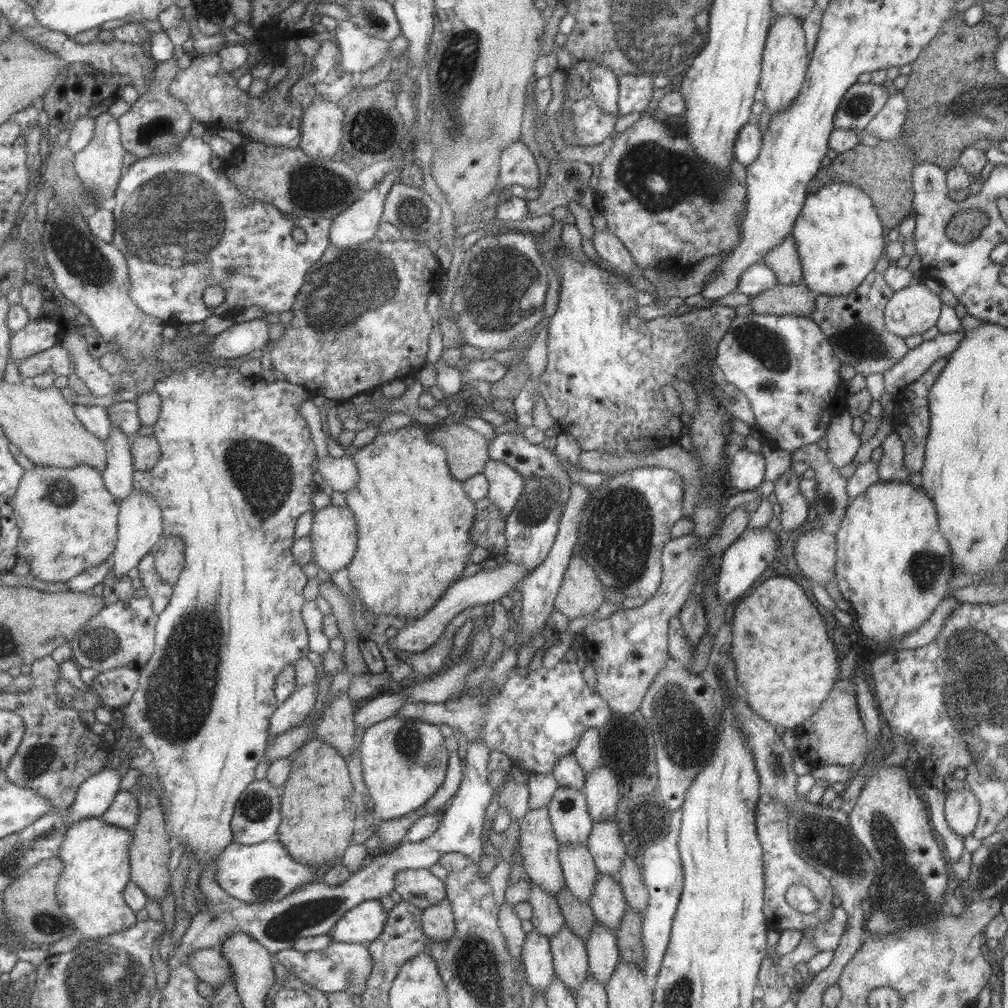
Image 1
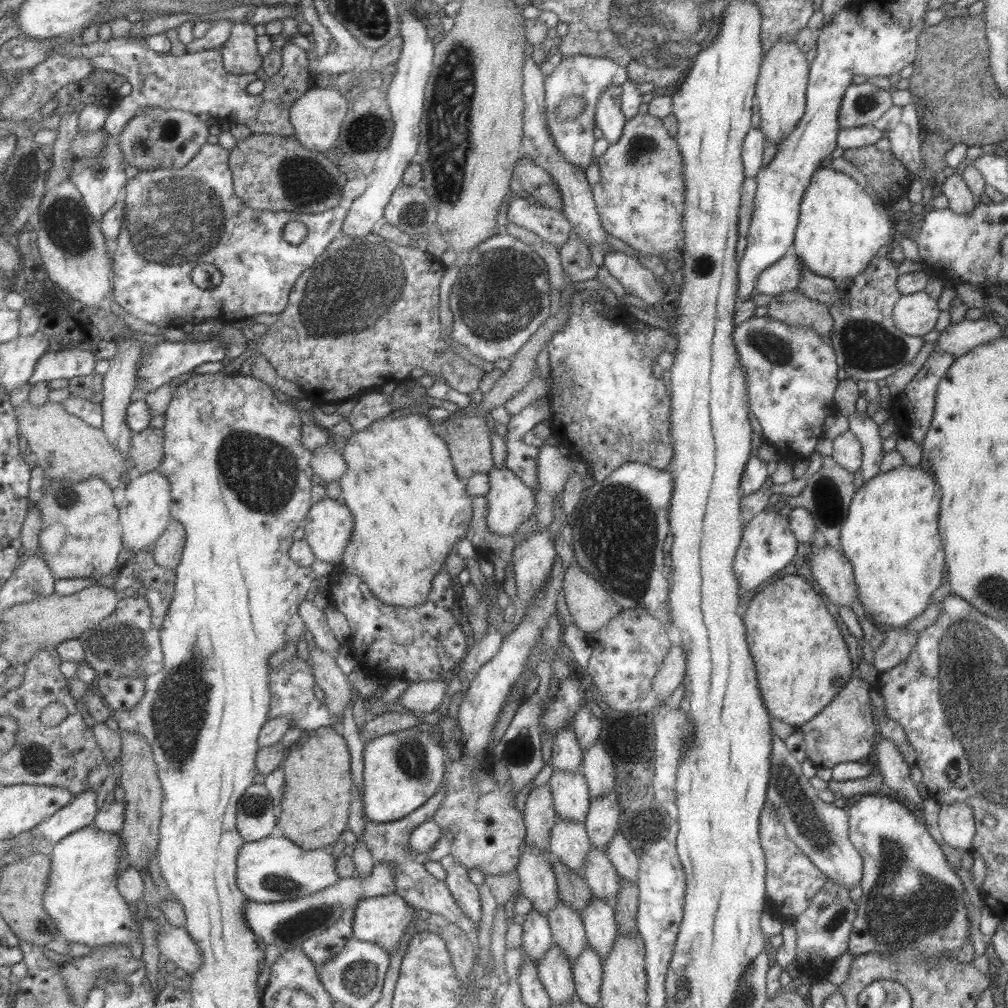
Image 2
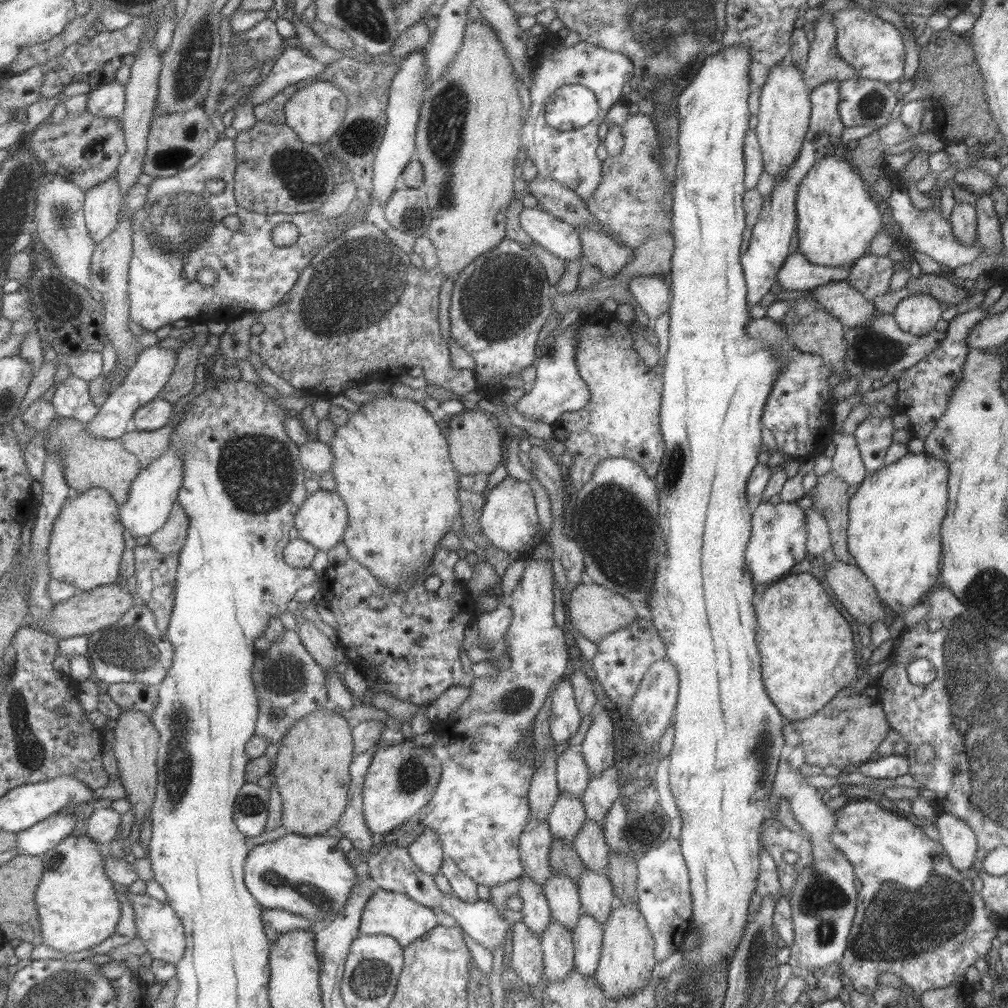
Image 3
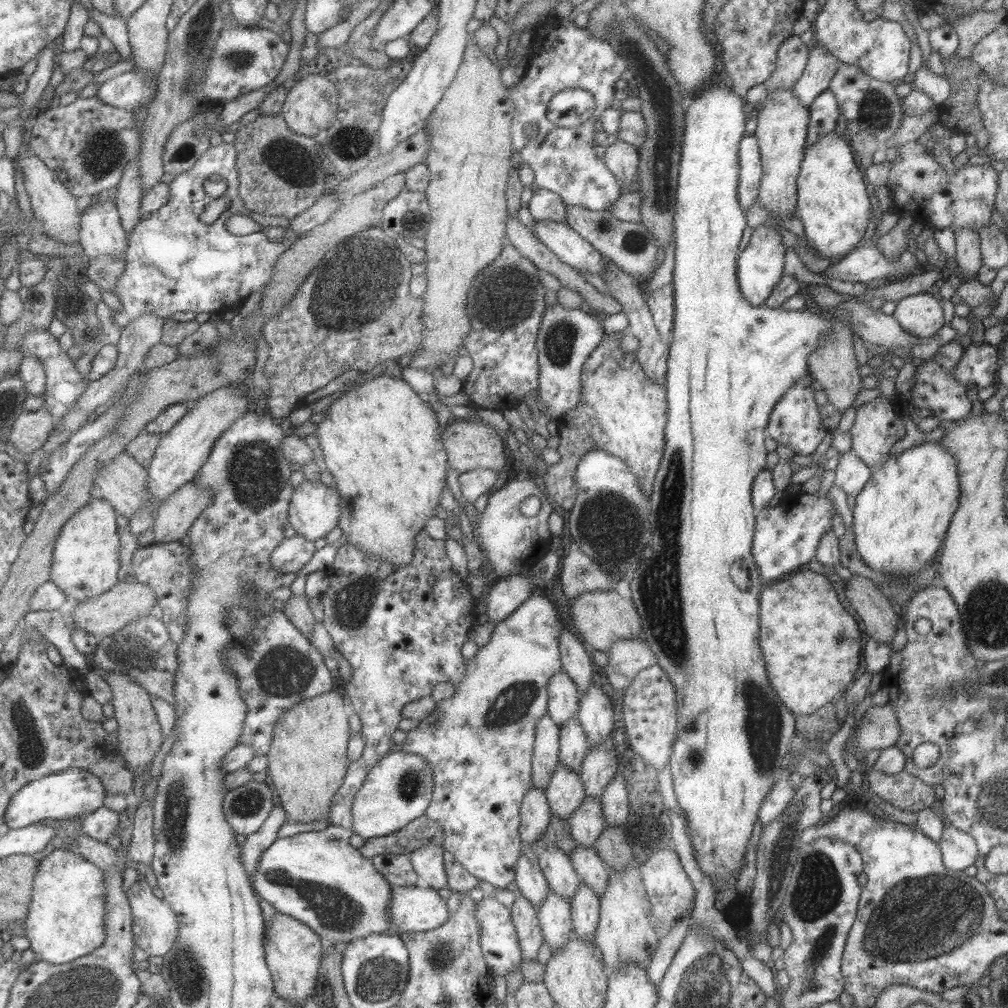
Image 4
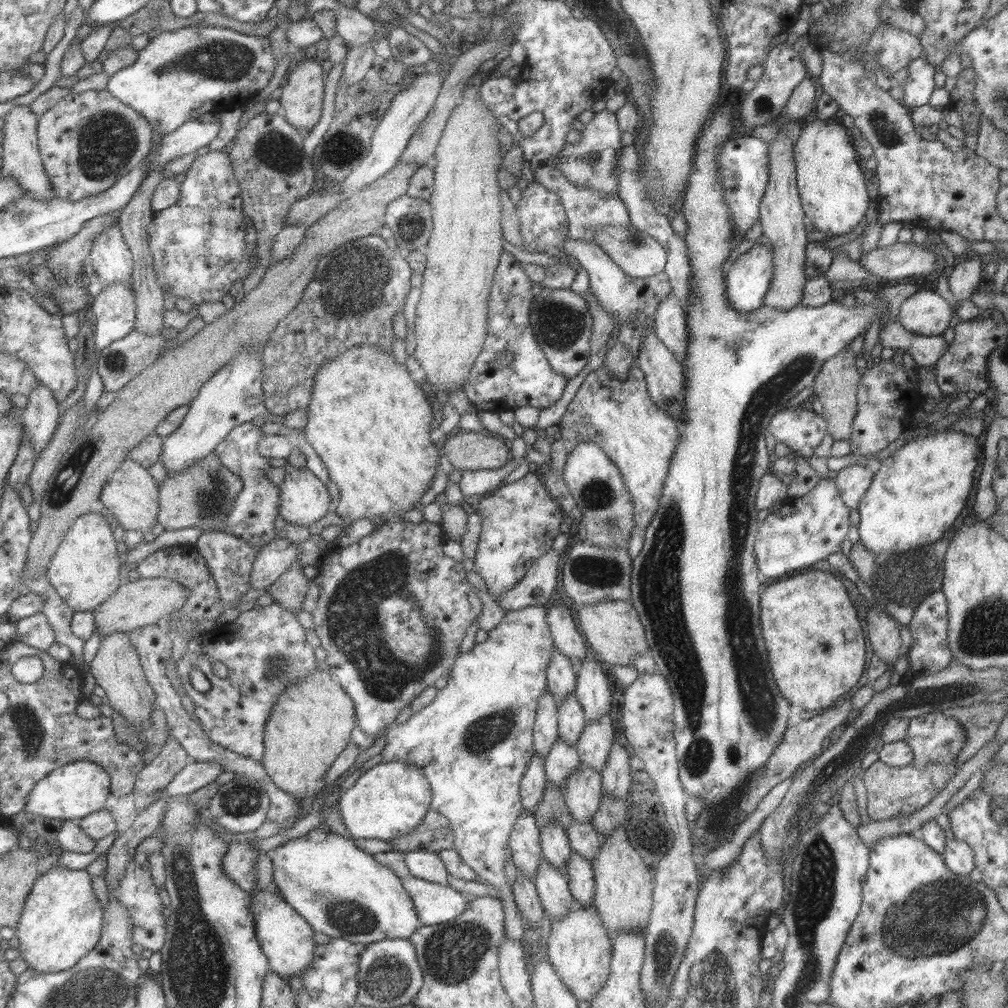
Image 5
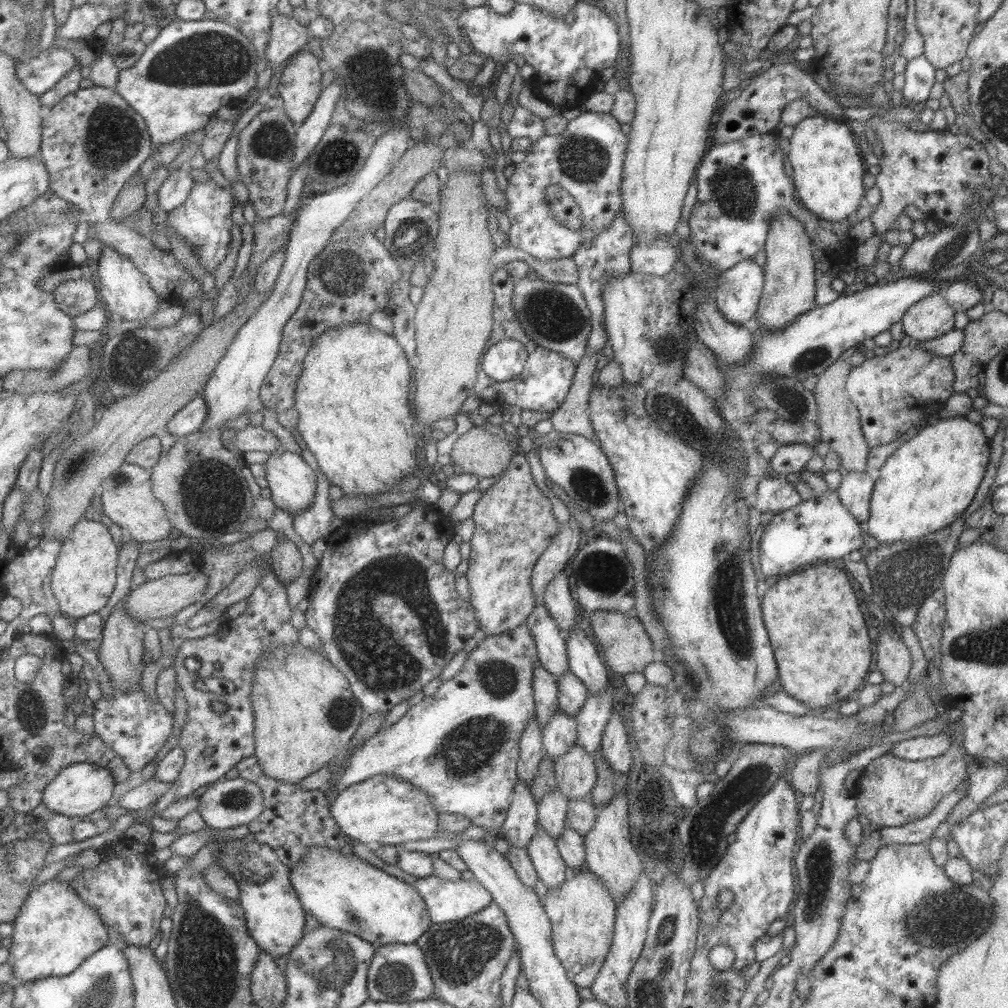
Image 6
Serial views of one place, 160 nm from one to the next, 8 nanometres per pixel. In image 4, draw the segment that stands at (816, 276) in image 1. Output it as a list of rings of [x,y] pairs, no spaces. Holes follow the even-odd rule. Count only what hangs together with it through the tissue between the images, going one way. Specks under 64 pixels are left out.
[[[826,134],[807,146],[796,178],[796,212],[802,222],[806,246],[814,248],[822,258],[844,256],[859,246],[869,214],[864,173],[858,167],[845,135]]]

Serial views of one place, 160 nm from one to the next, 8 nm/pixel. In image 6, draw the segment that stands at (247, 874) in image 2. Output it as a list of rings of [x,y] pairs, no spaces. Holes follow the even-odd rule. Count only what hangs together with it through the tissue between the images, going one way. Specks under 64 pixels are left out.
[[[313,846],[288,874],[305,913],[325,928],[354,934],[374,945],[414,943],[431,924],[423,899],[413,886],[359,859],[353,853]]]

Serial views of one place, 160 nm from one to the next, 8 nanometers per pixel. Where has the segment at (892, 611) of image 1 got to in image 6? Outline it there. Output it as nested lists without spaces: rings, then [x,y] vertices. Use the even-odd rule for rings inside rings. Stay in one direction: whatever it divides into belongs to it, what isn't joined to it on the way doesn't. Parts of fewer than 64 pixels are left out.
[[[965,417],[951,418],[948,420],[937,420],[935,424],[931,426],[925,426],[917,430],[915,434],[909,437],[905,442],[902,442],[897,450],[893,451],[885,459],[885,462],[878,468],[879,476],[874,481],[873,490],[870,494],[869,514],[867,517],[867,534],[868,536],[873,536],[878,543],[892,543],[892,542],[909,542],[910,540],[917,540],[931,534],[940,528],[950,525],[966,508],[969,506],[975,491],[977,490],[977,485],[981,482],[981,477],[983,476],[988,458],[990,453],[990,445],[979,424],[973,424],[968,422]]]

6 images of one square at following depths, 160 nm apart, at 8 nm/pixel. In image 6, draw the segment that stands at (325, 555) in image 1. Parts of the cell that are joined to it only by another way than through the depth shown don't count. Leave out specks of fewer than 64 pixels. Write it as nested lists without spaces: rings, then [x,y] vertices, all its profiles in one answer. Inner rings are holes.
[[[277,448],[265,462],[270,502],[291,516],[312,506],[315,492],[313,470],[297,453]]]

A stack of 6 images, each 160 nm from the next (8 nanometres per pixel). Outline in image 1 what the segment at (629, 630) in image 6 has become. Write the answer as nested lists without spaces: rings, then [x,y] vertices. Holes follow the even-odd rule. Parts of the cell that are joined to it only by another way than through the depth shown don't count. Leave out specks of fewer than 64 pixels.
[[[580,554],[572,556],[569,560],[561,584],[558,586],[557,594],[554,598],[553,607],[555,611],[561,612],[569,620],[573,618],[588,618],[604,601],[604,586],[597,575]]]

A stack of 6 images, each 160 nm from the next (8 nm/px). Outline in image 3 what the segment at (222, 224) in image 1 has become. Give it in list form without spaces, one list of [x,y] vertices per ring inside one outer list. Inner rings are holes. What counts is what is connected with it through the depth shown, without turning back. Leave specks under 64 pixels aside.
[[[225,137],[224,139],[219,139],[216,142],[216,145],[211,150],[207,151],[195,166],[181,171],[177,175],[171,175],[170,177],[156,177],[148,186],[149,192],[146,194],[147,202],[145,203],[144,208],[135,214],[135,220],[132,222],[132,227],[134,228],[134,255],[130,262],[130,316],[132,317],[132,321],[137,325],[140,325],[143,330],[156,332],[159,328],[173,325],[173,322],[177,322],[177,320],[181,319],[186,319],[189,323],[208,323],[212,321],[222,321],[227,323],[235,321],[248,313],[263,313],[271,311],[271,309],[278,307],[292,291],[292,287],[296,284],[297,279],[300,278],[300,273],[303,272],[304,268],[310,264],[312,258],[320,252],[320,248],[325,246],[329,241],[334,239],[334,236],[336,236],[335,224],[337,224],[337,217],[325,218],[323,215],[318,215],[313,211],[295,213],[292,215],[285,213],[263,214],[253,212],[239,206],[234,191],[234,182],[236,181],[236,170],[238,167],[236,141]],[[213,178],[220,178],[225,182],[224,189],[216,195],[211,194],[207,189],[209,180],[213,180]],[[232,214],[236,214],[242,220],[239,230],[233,230],[225,224],[225,219]],[[279,222],[290,222],[297,227],[298,240],[291,246],[276,247],[272,243],[271,229],[276,224],[279,224]],[[201,268],[211,268],[217,272],[217,282],[213,284],[213,286],[203,288],[203,286],[197,282],[197,272],[199,272]]]

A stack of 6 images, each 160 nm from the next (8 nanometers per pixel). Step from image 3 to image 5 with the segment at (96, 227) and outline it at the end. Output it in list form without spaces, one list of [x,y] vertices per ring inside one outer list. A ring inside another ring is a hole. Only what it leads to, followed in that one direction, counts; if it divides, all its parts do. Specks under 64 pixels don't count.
[[[120,221],[104,228],[94,238],[89,260],[105,286],[119,282],[133,283],[133,253]]]

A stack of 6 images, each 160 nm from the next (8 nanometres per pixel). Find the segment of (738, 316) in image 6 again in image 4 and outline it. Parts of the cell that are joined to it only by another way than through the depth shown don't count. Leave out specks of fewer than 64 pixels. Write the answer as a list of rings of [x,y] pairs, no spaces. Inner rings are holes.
[[[760,224],[752,230],[744,250],[738,253],[736,260],[737,286],[739,286],[741,296],[745,298],[745,301],[749,302],[750,306],[759,307],[764,305],[773,288],[780,282],[781,277],[784,275],[782,270],[785,248],[777,230]]]

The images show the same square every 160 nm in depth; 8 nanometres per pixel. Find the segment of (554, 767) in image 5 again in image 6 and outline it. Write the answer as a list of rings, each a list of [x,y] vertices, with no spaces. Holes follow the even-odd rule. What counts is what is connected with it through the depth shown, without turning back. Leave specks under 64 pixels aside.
[[[558,708],[541,729],[544,754],[555,762],[576,744],[576,722],[573,716],[563,714]]]

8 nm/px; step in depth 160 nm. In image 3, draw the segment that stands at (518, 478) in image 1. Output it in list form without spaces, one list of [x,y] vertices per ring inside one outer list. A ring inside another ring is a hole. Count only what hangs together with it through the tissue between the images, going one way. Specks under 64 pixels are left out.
[[[507,475],[484,496],[484,505],[480,514],[480,525],[488,541],[509,556],[515,556],[523,547],[530,547],[534,534],[539,530],[535,512],[533,492],[527,481],[517,480]]]

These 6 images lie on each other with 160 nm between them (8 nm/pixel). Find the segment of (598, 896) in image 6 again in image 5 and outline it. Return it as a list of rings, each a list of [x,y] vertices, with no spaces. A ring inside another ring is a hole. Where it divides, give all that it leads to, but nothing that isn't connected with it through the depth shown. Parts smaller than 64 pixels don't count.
[[[573,906],[573,910],[567,911],[565,917],[551,921],[549,937],[547,939],[547,957],[553,972],[559,977],[559,980],[566,986],[567,990],[577,1000],[590,1000],[601,990],[608,977],[613,938],[606,932],[605,927],[599,919],[599,913],[593,906],[587,909]]]

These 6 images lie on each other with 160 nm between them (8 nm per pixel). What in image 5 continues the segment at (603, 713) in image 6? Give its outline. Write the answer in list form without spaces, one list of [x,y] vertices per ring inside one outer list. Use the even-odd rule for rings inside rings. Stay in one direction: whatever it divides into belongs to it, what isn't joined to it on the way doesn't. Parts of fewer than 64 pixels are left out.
[[[606,712],[595,720],[587,720],[580,738],[575,744],[579,761],[585,766],[600,773],[605,767],[613,738],[611,718]]]

